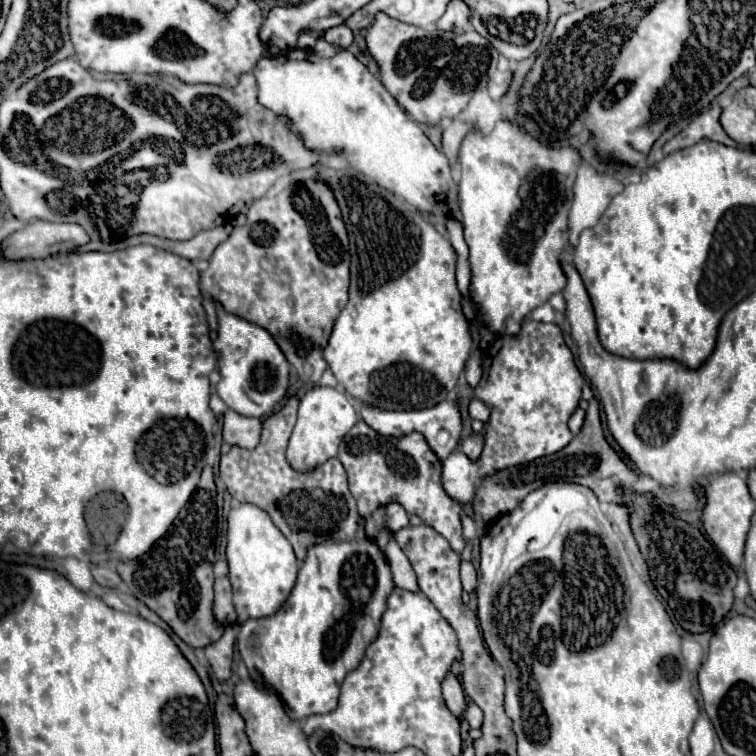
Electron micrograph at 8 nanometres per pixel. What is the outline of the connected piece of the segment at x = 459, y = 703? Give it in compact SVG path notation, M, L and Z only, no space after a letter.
M452 673L444 679L444 683L442 683L442 693L444 693L446 705L448 705L448 709L452 711L452 715L458 717L458 719L464 719L464 705L466 705L464 691L462 691L460 681L458 681Z

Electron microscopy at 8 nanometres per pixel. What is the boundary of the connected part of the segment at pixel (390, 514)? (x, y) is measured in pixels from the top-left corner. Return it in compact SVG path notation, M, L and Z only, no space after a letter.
M390 501L390 503L386 503L384 509L386 509L388 529L390 529L392 533L396 533L396 531L402 529L402 527L408 527L408 523L410 523L408 513L406 513L406 509L404 509L398 501Z

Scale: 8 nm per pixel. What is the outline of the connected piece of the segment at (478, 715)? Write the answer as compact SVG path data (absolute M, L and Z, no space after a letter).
M470 703L468 707L466 707L466 719L468 719L468 723L470 723L470 727L472 729L480 729L480 725L482 725L482 709L478 707L478 705L474 705L474 703Z

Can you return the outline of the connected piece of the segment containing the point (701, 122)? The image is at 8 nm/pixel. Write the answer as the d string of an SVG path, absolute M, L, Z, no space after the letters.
M712 107L708 109L706 113L700 113L684 131L680 131L678 135L674 135L666 145L664 145L664 155L670 155L678 149L684 149L684 147L692 147L694 143L698 143L700 139L708 137L712 141L718 141L718 143L724 143L724 145L730 145L730 147L738 147L738 149L750 149L750 147L740 147L738 143L734 143L726 131L722 129L720 125L720 107Z

